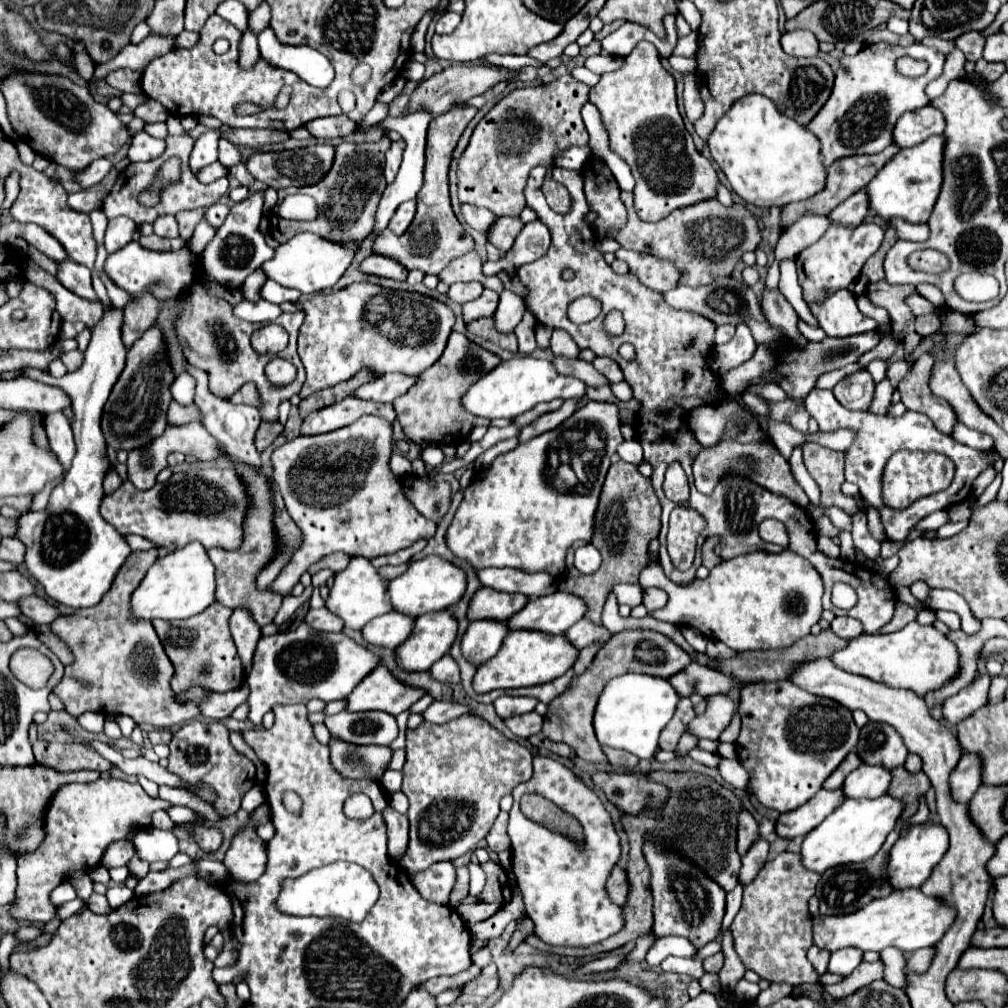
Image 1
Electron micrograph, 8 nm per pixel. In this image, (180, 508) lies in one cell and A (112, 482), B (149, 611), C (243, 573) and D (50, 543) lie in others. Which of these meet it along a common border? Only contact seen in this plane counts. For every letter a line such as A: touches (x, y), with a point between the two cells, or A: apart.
A: touches (115, 490)
B: touches (188, 544)
C: touches (247, 514)
D: touches (111, 525)

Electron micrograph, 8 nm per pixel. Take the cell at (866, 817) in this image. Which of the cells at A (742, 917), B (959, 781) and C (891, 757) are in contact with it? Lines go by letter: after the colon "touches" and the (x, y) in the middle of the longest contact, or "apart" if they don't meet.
A: touches (806, 868)
B: apart
C: apart

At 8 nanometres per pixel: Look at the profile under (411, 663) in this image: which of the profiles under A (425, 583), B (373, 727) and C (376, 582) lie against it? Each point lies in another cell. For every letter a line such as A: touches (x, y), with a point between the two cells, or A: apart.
A: touches (432, 612)
B: apart
C: apart

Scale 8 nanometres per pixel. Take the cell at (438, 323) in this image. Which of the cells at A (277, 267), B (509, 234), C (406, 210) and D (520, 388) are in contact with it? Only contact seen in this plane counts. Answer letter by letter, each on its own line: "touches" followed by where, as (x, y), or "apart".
A: touches (320, 292)
B: apart
C: apart
D: apart

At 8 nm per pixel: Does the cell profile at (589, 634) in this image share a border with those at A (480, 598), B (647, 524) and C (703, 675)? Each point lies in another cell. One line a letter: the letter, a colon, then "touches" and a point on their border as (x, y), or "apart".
A: apart
B: touches (591, 622)
C: apart

